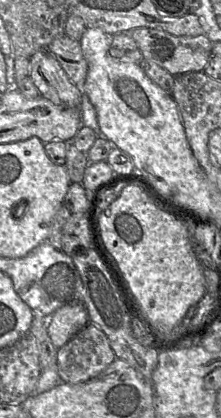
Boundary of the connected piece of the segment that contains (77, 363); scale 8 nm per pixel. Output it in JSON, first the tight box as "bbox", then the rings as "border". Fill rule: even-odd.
{"bbox":[57,325,116,383],"border":[[[87,325],[57,352],[57,371],[63,383],[86,382],[104,371],[116,356],[96,325]]]}

